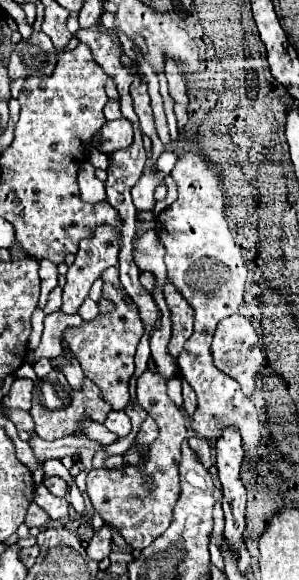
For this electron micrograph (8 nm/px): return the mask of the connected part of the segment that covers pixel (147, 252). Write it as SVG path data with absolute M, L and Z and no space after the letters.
M147 230L141 236L135 236L133 240L133 258L135 264L141 270L152 271L161 288L164 287L167 278L167 268L164 263L165 248L155 230Z

